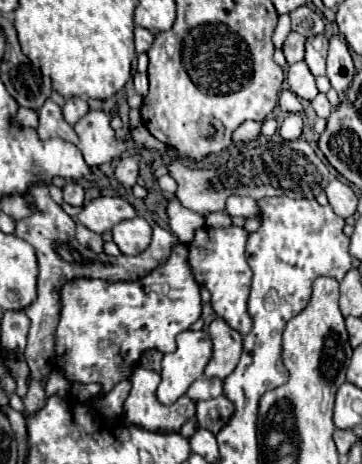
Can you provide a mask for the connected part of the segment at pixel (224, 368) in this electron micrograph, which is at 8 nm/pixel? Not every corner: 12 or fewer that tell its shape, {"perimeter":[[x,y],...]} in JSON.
{"perimeter":[[223,318],[209,324],[213,356],[205,376],[225,380],[239,362],[243,338]]}

